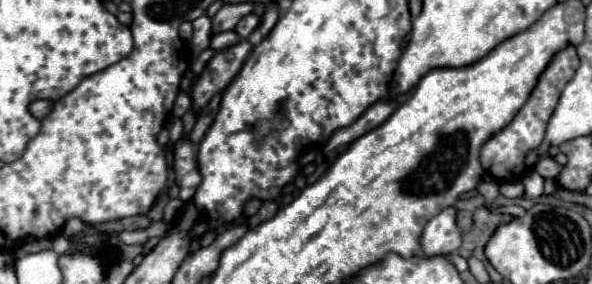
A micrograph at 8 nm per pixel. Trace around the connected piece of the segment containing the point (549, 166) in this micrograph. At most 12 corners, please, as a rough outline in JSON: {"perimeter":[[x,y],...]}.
{"perimeter":[[548,156],[536,164],[542,178],[556,180],[564,166]]}

